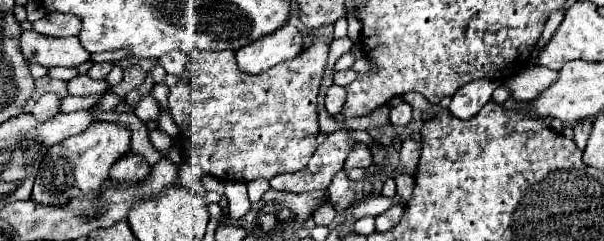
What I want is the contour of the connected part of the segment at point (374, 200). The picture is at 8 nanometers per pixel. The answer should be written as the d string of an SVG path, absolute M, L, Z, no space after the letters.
M369 195L369 197L365 197L363 201L359 201L359 203L355 203L353 207L351 207L351 217L353 219L359 219L359 215L377 215L377 213L383 213L385 209L389 209L391 207L391 199L389 197L383 197L383 195Z

